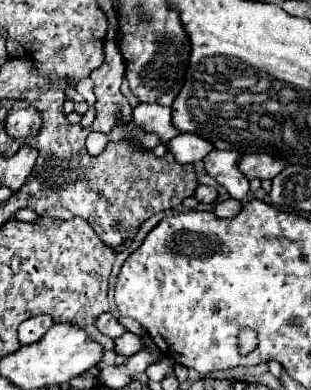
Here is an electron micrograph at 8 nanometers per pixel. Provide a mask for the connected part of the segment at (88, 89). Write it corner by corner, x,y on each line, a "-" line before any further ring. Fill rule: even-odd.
90,79
78,81
78,85
76,85
74,89
88,101
88,105
94,105
94,103
96,103
96,97
94,97
94,85
92,85

